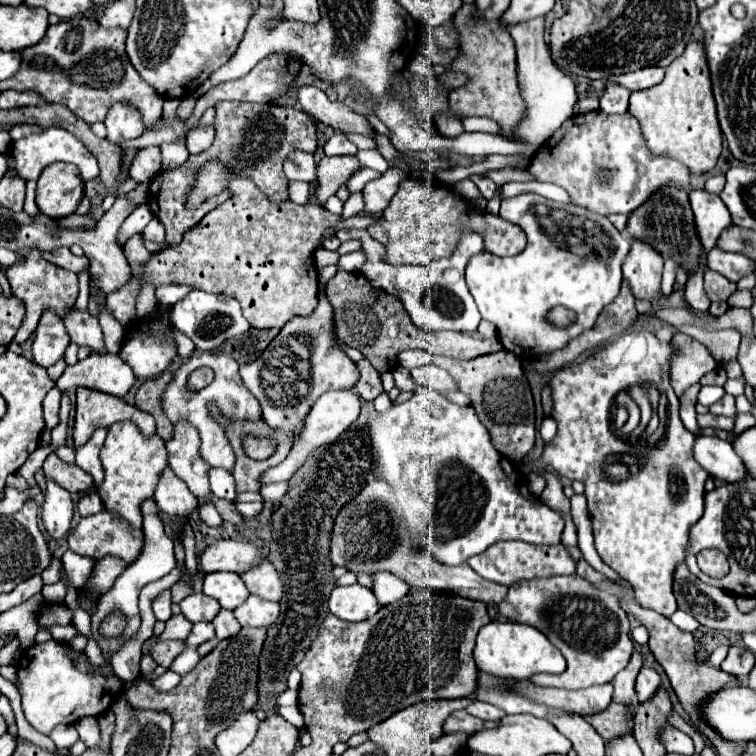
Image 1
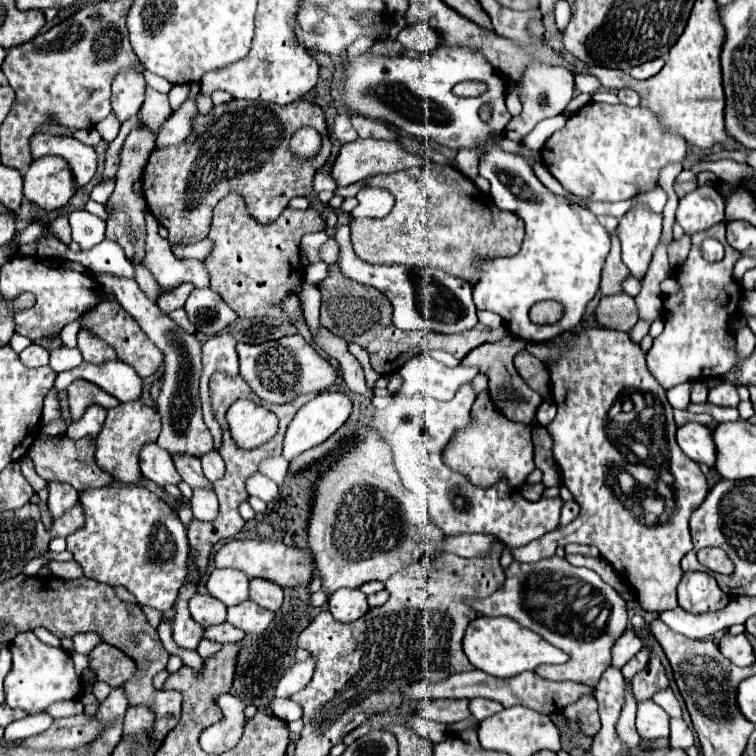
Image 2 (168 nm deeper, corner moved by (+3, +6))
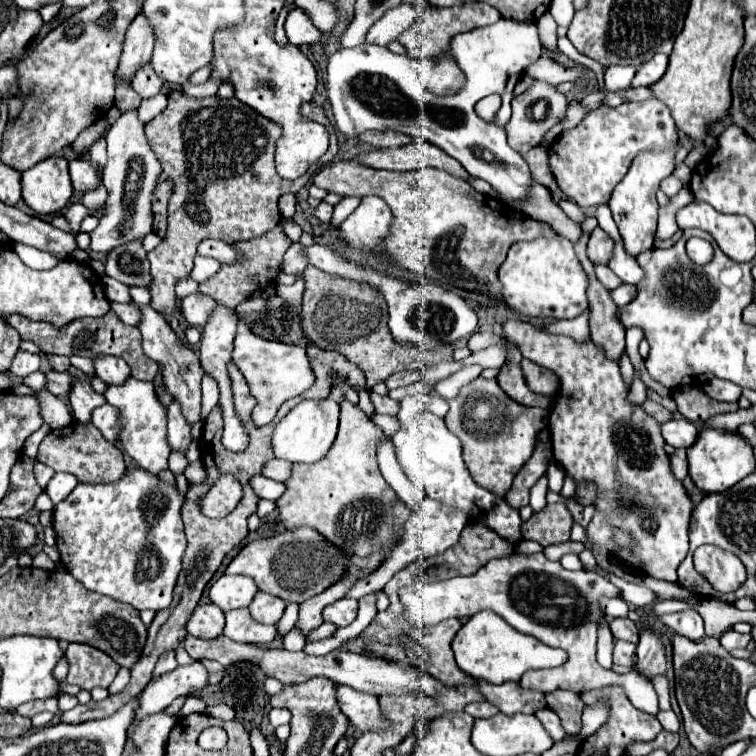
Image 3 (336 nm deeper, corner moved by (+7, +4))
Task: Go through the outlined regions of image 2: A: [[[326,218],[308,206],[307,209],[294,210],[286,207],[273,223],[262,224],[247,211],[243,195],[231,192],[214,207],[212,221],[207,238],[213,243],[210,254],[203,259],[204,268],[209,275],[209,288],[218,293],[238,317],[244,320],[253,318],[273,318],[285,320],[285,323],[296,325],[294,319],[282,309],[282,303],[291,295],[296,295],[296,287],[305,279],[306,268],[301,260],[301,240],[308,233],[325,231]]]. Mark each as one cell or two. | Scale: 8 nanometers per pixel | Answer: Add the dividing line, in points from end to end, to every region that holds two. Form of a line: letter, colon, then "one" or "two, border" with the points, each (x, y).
A: one

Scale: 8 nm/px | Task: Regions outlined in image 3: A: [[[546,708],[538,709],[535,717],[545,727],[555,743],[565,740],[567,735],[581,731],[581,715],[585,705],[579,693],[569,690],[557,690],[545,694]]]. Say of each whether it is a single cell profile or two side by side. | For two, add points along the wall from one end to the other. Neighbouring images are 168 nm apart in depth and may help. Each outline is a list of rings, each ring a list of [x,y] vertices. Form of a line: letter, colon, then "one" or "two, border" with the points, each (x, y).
A: two, border (546, 708), (549, 708), (557, 715), (560, 726), (567, 734)

